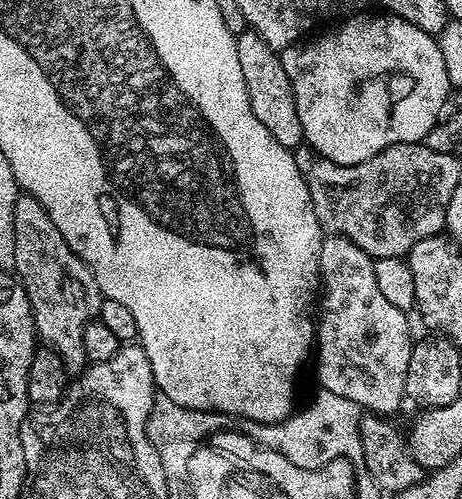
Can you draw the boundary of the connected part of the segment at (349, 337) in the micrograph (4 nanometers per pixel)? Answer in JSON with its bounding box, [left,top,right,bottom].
[313,236,413,417]

